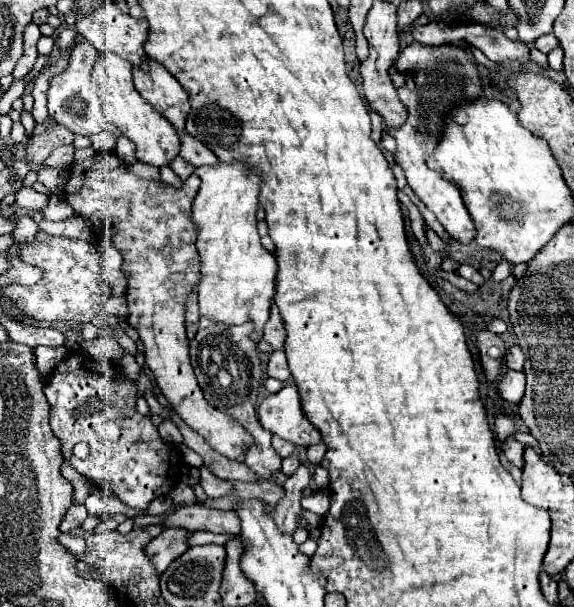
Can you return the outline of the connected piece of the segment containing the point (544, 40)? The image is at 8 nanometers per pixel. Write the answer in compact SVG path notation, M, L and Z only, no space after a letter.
M550 33L550 35L542 35L542 37L538 37L538 39L534 41L534 45L536 45L542 53L550 53L552 49L558 47L558 39L554 37L554 33Z

